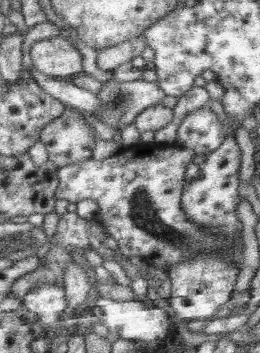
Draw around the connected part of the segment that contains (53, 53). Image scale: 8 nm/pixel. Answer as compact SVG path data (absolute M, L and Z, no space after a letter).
M62 36L37 42L33 45L31 54L38 71L60 78L62 81L73 82L79 73L84 73L85 71L85 65L83 65L85 63L85 55L69 39L65 39Z

